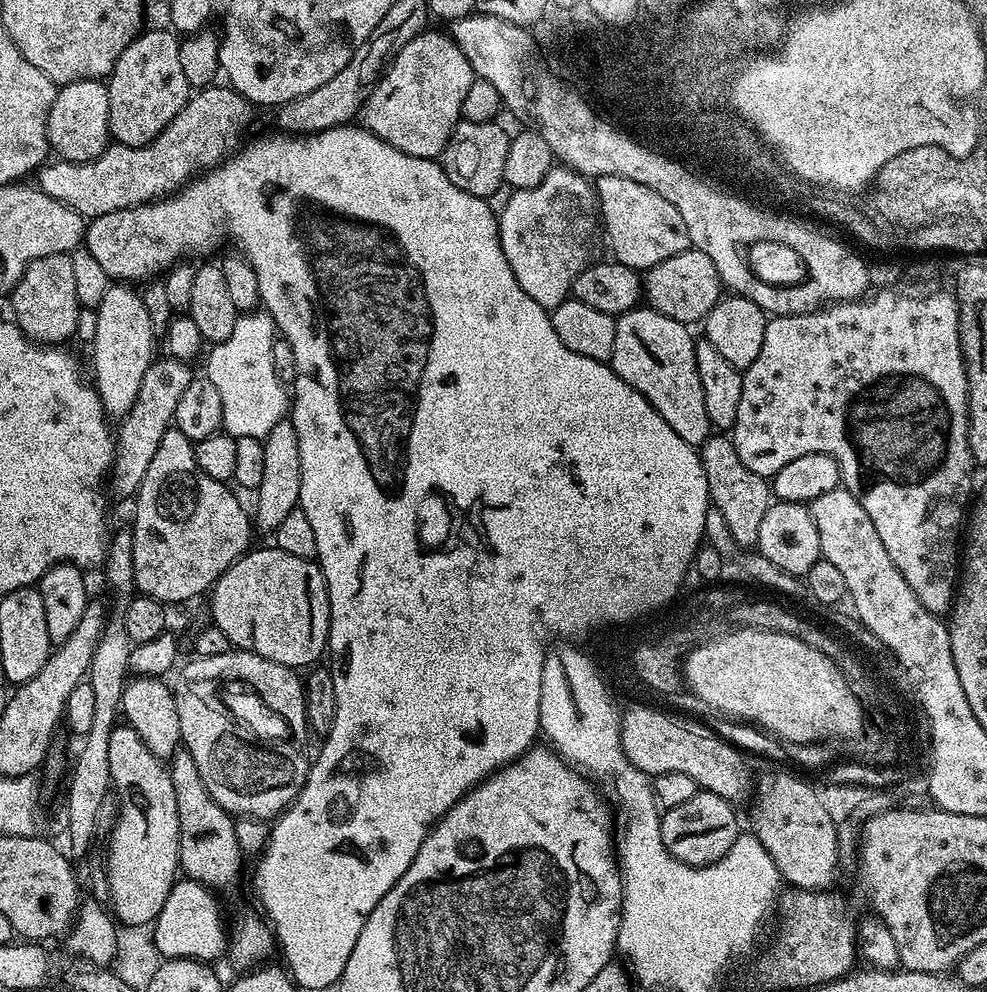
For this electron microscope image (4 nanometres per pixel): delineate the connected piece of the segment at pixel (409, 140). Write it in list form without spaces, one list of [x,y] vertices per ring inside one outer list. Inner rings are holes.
[[[425,30],[415,36],[393,58],[386,71],[376,81],[375,88],[368,96],[362,109],[362,124],[378,138],[390,146],[411,156],[421,156],[427,160],[443,153],[449,138],[462,119],[462,102],[466,102],[466,90],[470,90],[474,73],[466,54],[452,40],[451,35]]]

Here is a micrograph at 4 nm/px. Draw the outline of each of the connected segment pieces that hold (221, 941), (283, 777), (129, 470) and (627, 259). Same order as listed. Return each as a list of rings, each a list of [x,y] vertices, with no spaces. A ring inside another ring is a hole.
[[[187,878],[177,879],[175,886],[170,890],[170,894],[166,898],[166,906],[162,906],[162,910],[158,914],[158,918],[151,925],[150,931],[152,934],[153,942],[156,944],[156,948],[161,957],[170,959],[170,960],[203,960],[205,962],[216,962],[216,960],[225,955],[226,949],[228,947],[228,938],[229,933],[226,931],[226,924],[224,928],[224,916],[220,913],[220,904],[216,901],[217,893],[211,888],[207,888],[204,884],[199,884],[197,880],[189,880]]]
[[[233,650],[233,651],[227,652],[226,654],[214,654],[213,656],[196,656],[195,658],[192,658],[192,661],[190,661],[189,664],[186,665],[184,669],[182,669],[182,668],[183,667],[181,667],[179,669],[179,672],[181,671],[180,672],[180,681],[178,681],[177,684],[174,684],[174,691],[175,691],[175,694],[176,694],[176,705],[178,706],[178,726],[180,727],[180,742],[181,742],[182,747],[184,747],[185,750],[189,754],[191,754],[191,756],[194,758],[194,763],[195,763],[195,765],[198,766],[198,775],[201,776],[202,782],[206,782],[206,790],[210,790],[210,798],[214,798],[214,802],[218,802],[218,806],[222,806],[223,808],[225,808],[225,810],[227,812],[232,813],[233,817],[243,818],[245,816],[255,816],[256,819],[258,819],[258,820],[271,821],[273,818],[279,816],[280,813],[283,812],[285,808],[290,807],[294,803],[294,801],[296,801],[296,795],[298,795],[298,793],[302,790],[302,786],[304,785],[304,783],[306,782],[306,778],[308,777],[308,770],[309,770],[309,767],[310,767],[309,757],[307,757],[307,758],[304,757],[303,750],[300,749],[298,745],[296,745],[296,744],[302,743],[303,740],[304,740],[304,735],[308,736],[309,732],[310,732],[309,725],[308,725],[308,718],[307,718],[307,714],[305,712],[305,685],[302,683],[301,677],[298,675],[297,669],[295,669],[295,668],[287,668],[286,666],[282,666],[278,662],[270,662],[270,658],[262,658],[256,652],[241,652],[239,650]],[[219,680],[226,680],[225,682],[243,682],[245,685],[247,685],[247,687],[249,689],[253,689],[256,692],[262,694],[264,700],[266,700],[268,702],[271,702],[273,705],[280,706],[278,704],[284,703],[284,708],[282,707],[282,715],[283,715],[283,718],[286,721],[286,723],[288,723],[288,730],[289,730],[289,733],[290,733],[290,740],[293,740],[293,742],[296,743],[296,744],[288,744],[289,742],[268,743],[267,741],[260,740],[258,737],[256,737],[255,734],[253,734],[251,732],[251,730],[248,729],[248,727],[244,727],[244,729],[240,732],[240,744],[238,744],[238,742],[236,742],[236,744],[234,744],[234,746],[232,746],[232,748],[234,748],[234,750],[230,750],[230,752],[232,752],[232,774],[230,774],[230,772],[228,772],[228,776],[222,776],[222,774],[220,774],[220,772],[216,772],[216,770],[212,770],[212,768],[208,768],[208,766],[218,766],[218,762],[216,762],[216,760],[222,760],[222,758],[220,758],[220,756],[214,756],[214,748],[216,748],[216,738],[218,738],[218,734],[216,734],[216,730],[222,730],[222,726],[208,726],[208,714],[206,714],[206,709],[208,709],[209,705],[200,698],[199,694],[196,693],[196,691],[198,691],[199,688],[203,686],[203,684],[216,684],[216,683],[219,682]]]
[[[171,358],[163,359],[153,359],[146,374],[142,374],[138,398],[134,398],[134,406],[130,406],[128,413],[122,417],[124,437],[119,437],[116,459],[112,461],[110,473],[110,492],[113,497],[116,495],[132,498],[139,492],[142,478],[146,478],[146,469],[158,450],[158,442],[162,442],[162,434],[166,434],[166,430],[173,427],[178,400],[194,379],[191,363]]]
[[[602,176],[595,181],[594,191],[602,232],[608,235],[615,263],[647,270],[658,266],[658,262],[666,262],[666,258],[674,258],[674,254],[682,254],[690,247],[682,214],[678,214],[678,210],[674,210],[674,206],[666,202],[662,194],[650,190],[650,186],[630,182],[630,178],[621,176]]]

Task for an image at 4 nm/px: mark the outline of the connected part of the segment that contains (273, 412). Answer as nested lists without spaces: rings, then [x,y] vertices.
[[[263,310],[255,312],[245,312],[237,315],[234,322],[234,331],[226,342],[218,342],[207,349],[208,370],[206,377],[214,384],[218,390],[219,397],[222,398],[222,424],[223,431],[233,438],[254,438],[263,441],[264,437],[278,426],[290,412],[290,392],[289,389],[274,374],[274,342],[278,338],[276,324],[272,317]]]

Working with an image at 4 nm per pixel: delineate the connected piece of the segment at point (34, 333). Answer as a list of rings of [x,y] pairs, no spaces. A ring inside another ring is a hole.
[[[63,252],[30,262],[10,293],[16,327],[37,344],[67,345],[80,324],[80,288],[76,285],[76,264],[72,259],[69,253]]]

